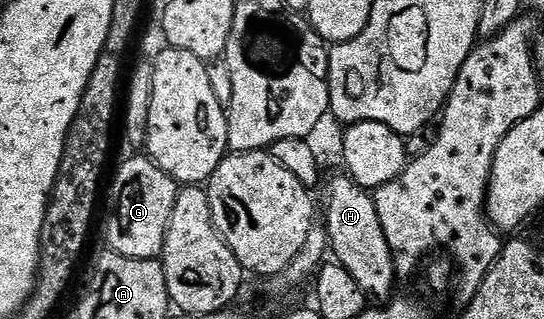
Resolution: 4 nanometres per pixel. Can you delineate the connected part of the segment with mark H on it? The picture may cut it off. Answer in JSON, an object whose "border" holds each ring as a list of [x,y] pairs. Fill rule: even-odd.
{"border":[[[348,175],[337,176],[325,188],[325,221],[323,221],[325,235],[329,238],[329,246],[336,263],[345,267],[347,274],[359,282],[359,290],[363,290],[366,301],[385,302],[390,299],[389,291],[393,288],[395,273],[393,270],[393,255],[387,246],[387,238],[383,238],[383,226],[379,226],[379,214],[375,210],[372,195],[361,188]]]}

